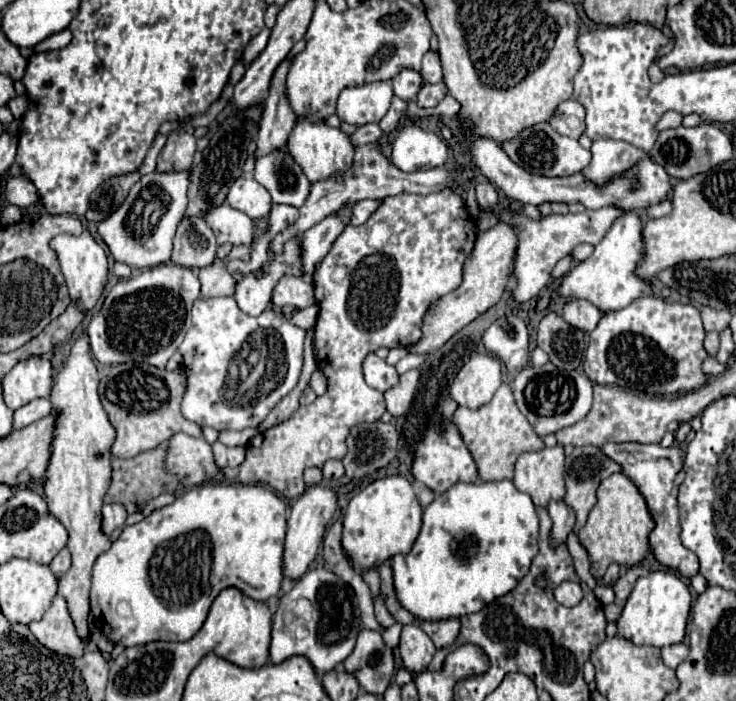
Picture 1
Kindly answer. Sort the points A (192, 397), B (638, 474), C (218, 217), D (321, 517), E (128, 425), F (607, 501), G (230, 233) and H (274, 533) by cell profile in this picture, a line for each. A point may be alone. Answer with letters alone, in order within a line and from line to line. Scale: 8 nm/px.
A
B
C G
D
E
F
H

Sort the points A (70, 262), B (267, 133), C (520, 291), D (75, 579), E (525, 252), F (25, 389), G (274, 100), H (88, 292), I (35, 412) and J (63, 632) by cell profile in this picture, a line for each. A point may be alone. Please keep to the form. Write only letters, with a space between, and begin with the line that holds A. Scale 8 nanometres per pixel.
A H
B G
C E
D
F
I
J

